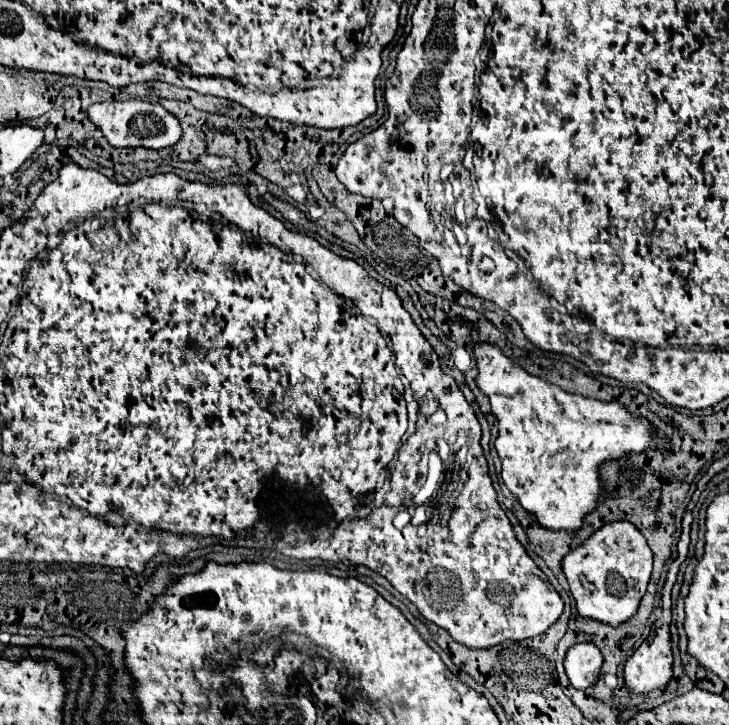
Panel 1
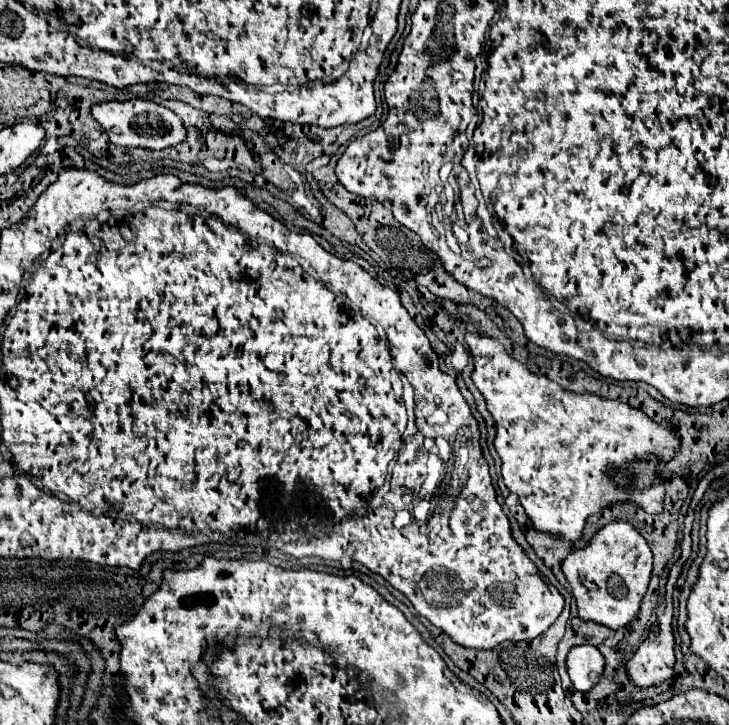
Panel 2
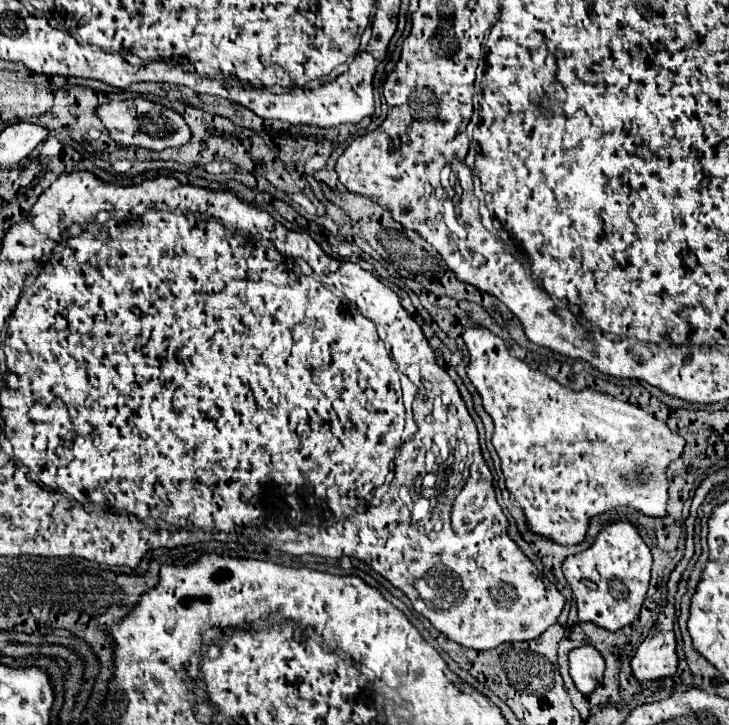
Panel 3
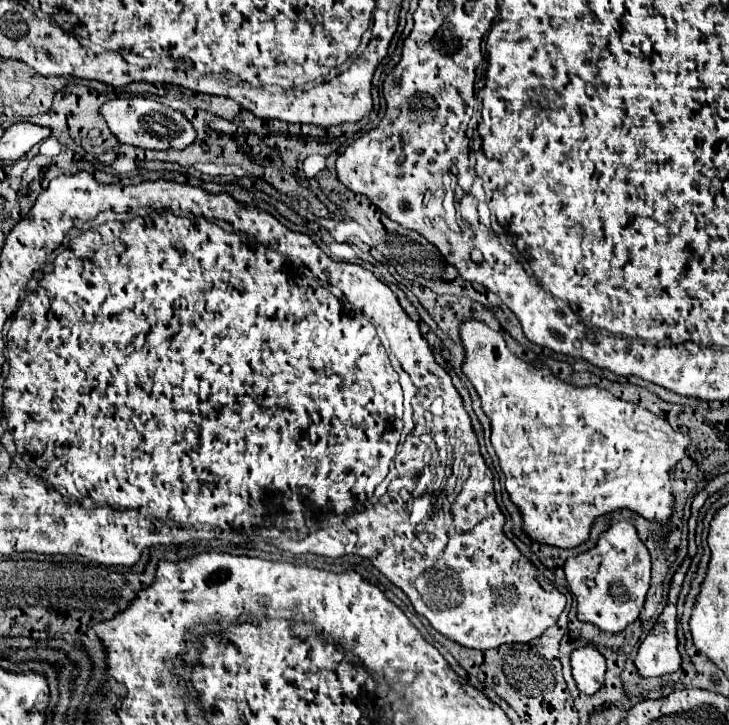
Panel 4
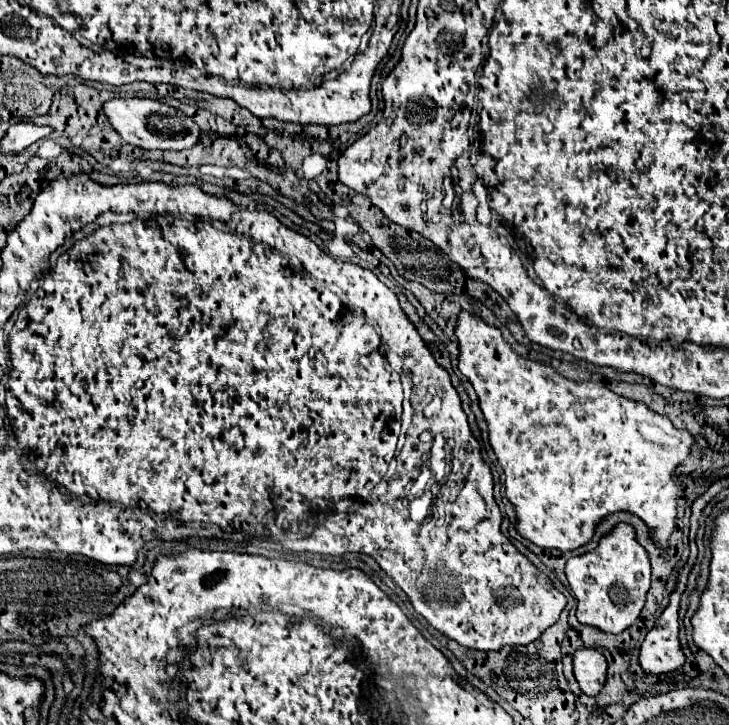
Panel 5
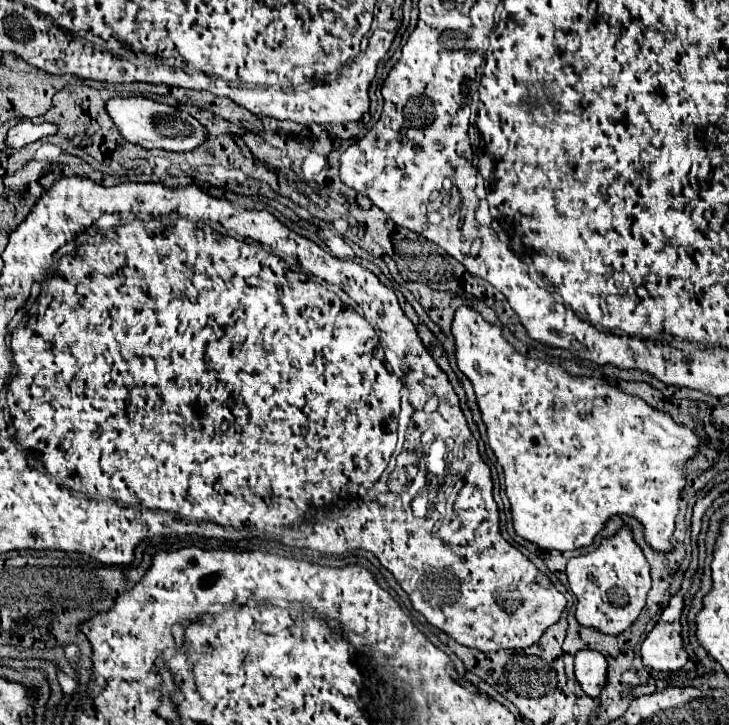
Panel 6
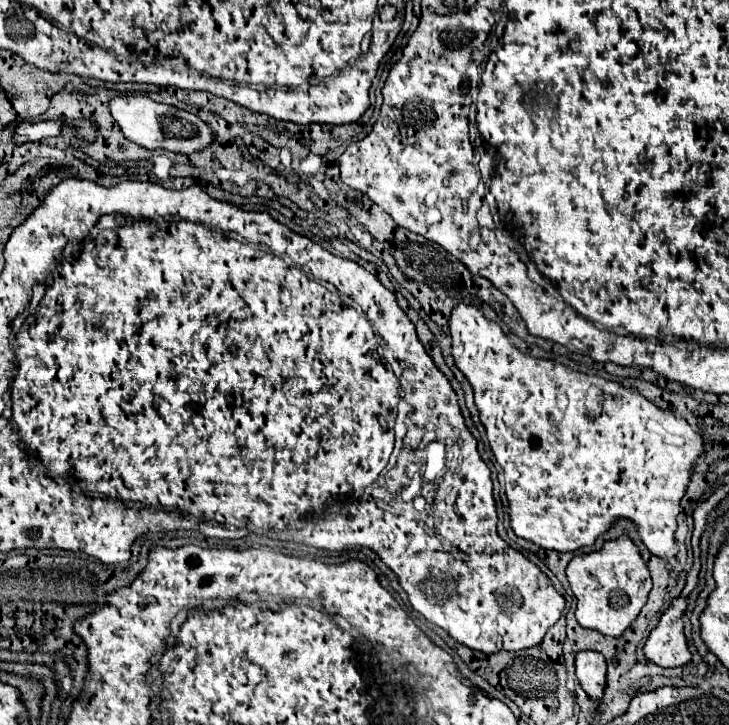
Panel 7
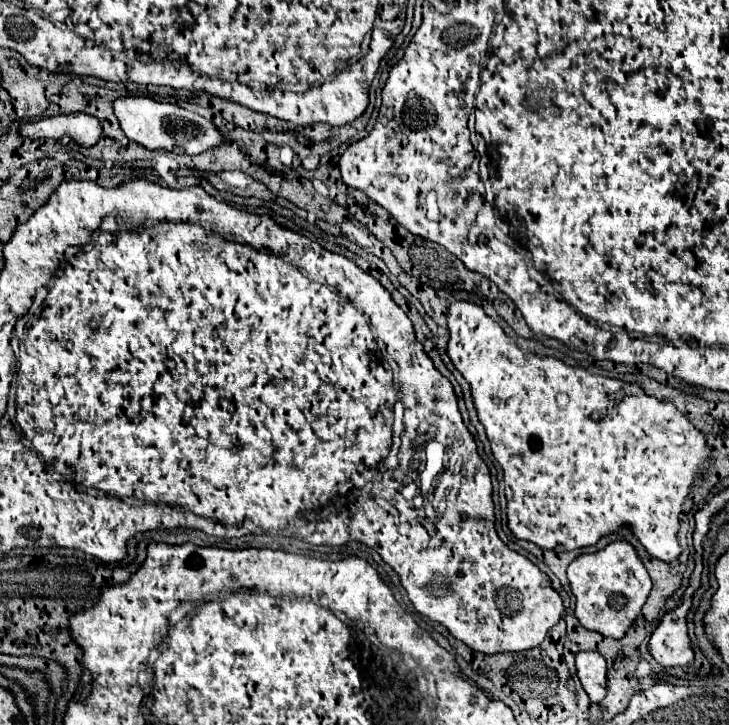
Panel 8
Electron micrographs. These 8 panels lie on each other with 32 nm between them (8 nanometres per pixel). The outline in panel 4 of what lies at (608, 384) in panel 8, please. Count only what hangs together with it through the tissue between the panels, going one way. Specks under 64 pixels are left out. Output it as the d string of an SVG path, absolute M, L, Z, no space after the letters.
M468 320L462 324L462 330L460 330L460 338L464 342L464 348L466 348L466 356L464 356L464 364L462 364L462 372L466 374L466 378L472 382L472 386L476 388L478 396L482 398L482 410L486 412L486 416L490 418L492 422L492 436L490 436L490 442L500 458L500 468L504 470L504 476L506 476L506 490L510 494L510 500L520 508L522 512L522 518L524 518L524 530L526 534L536 540L536 542L542 542L542 544L552 544L552 546L560 546L560 548L572 548L572 546L578 546L582 542L588 540L588 534L590 534L590 526L594 522L596 516L600 514L606 514L606 512L612 512L616 508L630 508L630 510L636 510L640 516L644 516L646 520L654 520L654 522L660 522L664 526L668 526L668 520L670 520L670 512L672 512L672 492L670 492L670 484L668 484L668 470L684 458L684 450L688 446L688 438L680 432L674 432L670 428L670 424L664 420L664 418L658 418L656 414L644 410L642 406L638 404L632 404L632 402L624 402L616 396L612 396L608 390L602 390L598 386L586 386L586 388L574 388L570 384L564 384L560 382L556 376L552 376L550 370L538 370L534 366L530 366L528 362L520 360L518 356L514 356L502 334L500 332L494 332L490 330L486 324L482 322L476 322L476 320Z

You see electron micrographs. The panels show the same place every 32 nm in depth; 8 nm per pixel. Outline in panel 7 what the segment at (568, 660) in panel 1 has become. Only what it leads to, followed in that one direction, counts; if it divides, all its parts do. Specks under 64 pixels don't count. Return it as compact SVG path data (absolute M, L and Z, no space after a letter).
M584 650L576 654L576 676L580 680L580 686L584 692L598 700L606 686L606 660L600 652Z

